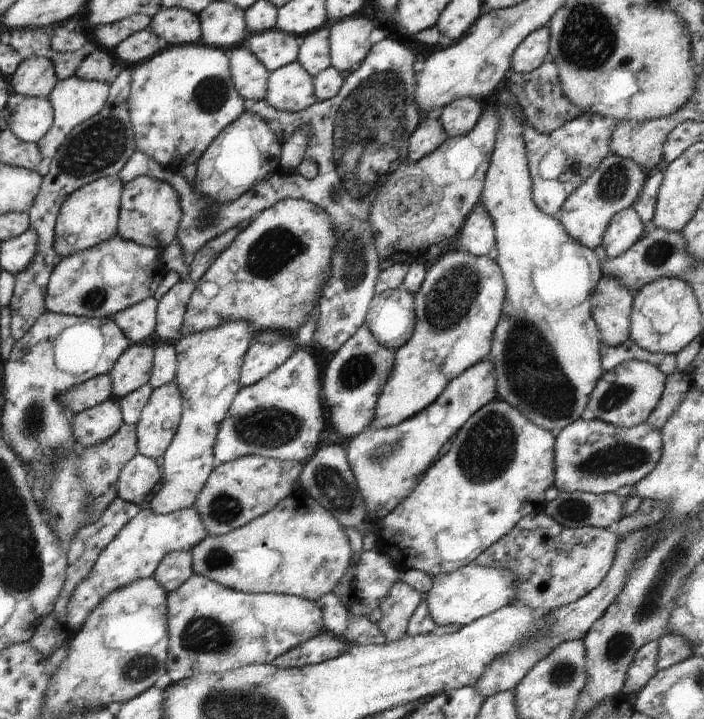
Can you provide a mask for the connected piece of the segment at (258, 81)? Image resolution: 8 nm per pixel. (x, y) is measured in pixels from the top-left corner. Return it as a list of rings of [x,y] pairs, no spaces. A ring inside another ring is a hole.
[[[245,45],[231,47],[230,72],[232,82],[243,99],[262,100],[270,71],[247,49]]]

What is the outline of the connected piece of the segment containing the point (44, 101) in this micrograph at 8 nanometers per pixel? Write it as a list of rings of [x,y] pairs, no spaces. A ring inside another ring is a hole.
[[[13,92],[3,109],[3,115],[3,126],[27,143],[37,143],[52,128],[54,120],[48,97],[24,97]]]

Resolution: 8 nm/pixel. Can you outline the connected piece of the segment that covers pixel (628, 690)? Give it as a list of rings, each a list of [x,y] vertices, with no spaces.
[[[657,641],[647,642],[635,652],[634,660],[626,672],[622,693],[627,696],[637,695],[652,680],[658,671],[658,647]]]

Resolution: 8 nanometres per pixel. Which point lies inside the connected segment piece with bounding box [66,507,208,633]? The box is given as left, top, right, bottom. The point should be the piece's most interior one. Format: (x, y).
(139, 547)

